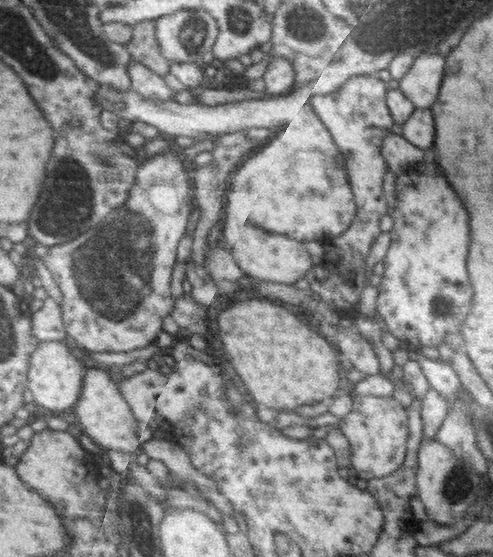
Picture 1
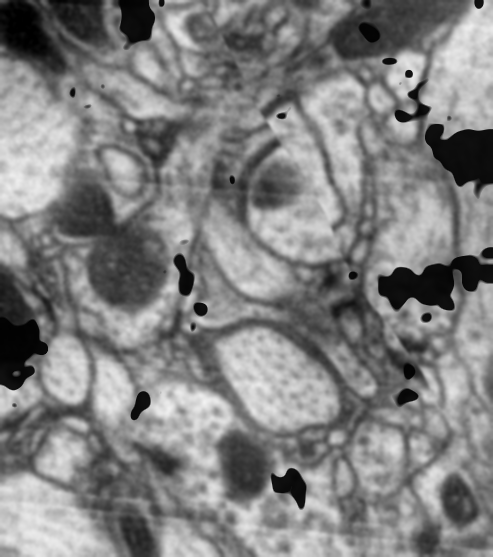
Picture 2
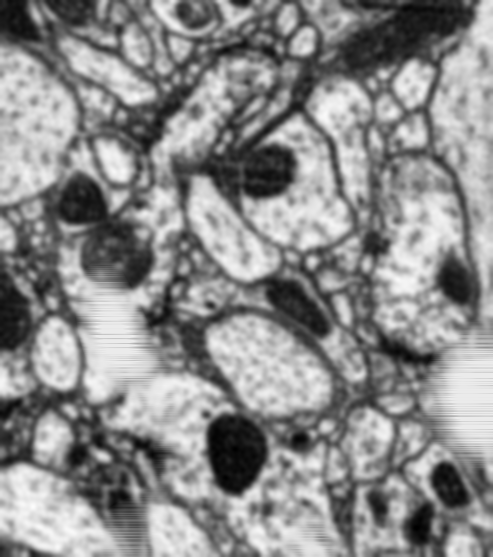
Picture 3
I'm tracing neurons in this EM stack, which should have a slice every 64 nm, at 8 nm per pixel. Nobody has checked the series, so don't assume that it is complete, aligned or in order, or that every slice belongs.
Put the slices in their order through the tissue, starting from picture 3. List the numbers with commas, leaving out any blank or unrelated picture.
3, 2, 1

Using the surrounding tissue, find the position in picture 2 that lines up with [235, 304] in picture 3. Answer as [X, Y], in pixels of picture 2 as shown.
[244, 317]

